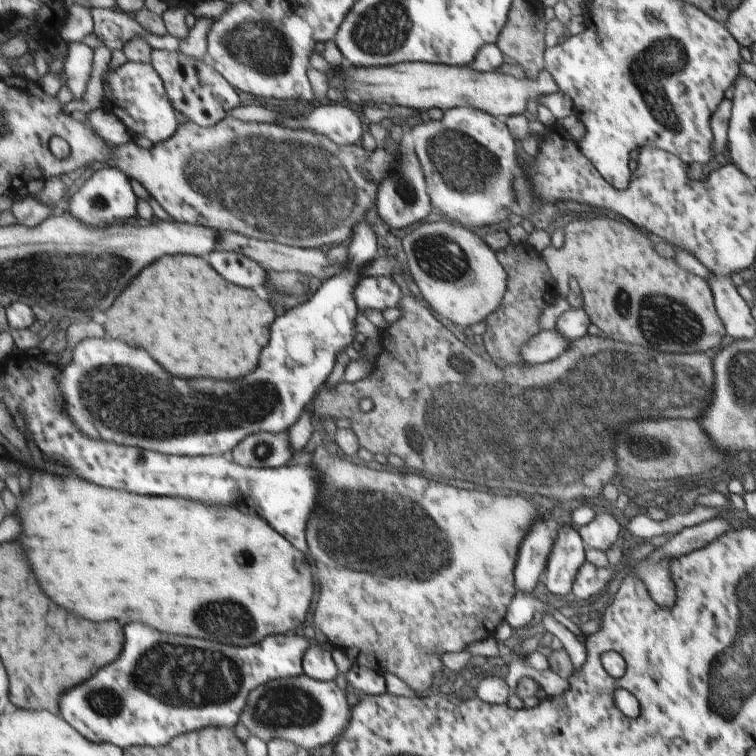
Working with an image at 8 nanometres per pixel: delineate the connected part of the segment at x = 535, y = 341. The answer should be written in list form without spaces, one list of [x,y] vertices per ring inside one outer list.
[[[544,330],[520,348],[520,356],[530,365],[546,364],[566,354],[568,346],[572,343],[562,334],[558,334],[558,330]]]

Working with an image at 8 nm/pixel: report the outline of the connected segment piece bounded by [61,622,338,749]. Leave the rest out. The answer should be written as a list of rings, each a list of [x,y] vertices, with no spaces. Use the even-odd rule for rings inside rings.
[[[132,622],[126,626],[128,642],[120,658],[104,666],[88,682],[68,690],[62,698],[62,716],[72,723],[88,740],[96,744],[114,743],[123,749],[135,746],[168,746],[182,734],[202,728],[234,727],[240,714],[247,708],[252,690],[278,679],[300,676],[303,672],[319,681],[334,681],[338,668],[330,651],[314,646],[312,640],[301,633],[288,633],[264,638],[258,644],[236,648],[222,642],[186,638],[160,632],[144,622]]]

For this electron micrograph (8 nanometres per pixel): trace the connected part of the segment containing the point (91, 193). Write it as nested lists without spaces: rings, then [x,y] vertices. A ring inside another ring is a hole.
[[[104,166],[96,171],[93,176],[84,183],[84,190],[79,190],[72,198],[72,212],[76,210],[76,216],[86,222],[114,222],[114,220],[135,220],[138,212],[138,196],[132,188],[131,178],[120,168]]]

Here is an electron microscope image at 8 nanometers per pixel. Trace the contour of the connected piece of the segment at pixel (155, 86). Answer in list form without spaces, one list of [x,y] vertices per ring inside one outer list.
[[[129,60],[116,68],[112,75],[108,74],[105,90],[106,100],[102,108],[116,114],[133,135],[147,136],[156,145],[176,136],[181,125],[176,106],[168,94],[164,78],[153,64]]]

